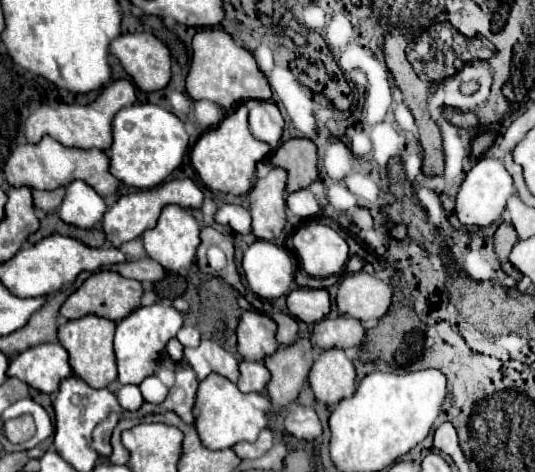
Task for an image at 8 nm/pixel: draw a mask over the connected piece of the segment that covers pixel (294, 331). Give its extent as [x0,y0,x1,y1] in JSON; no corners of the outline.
[276,316,298,344]

